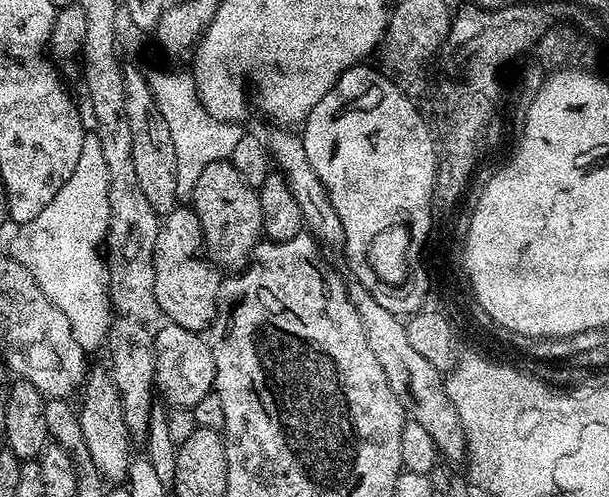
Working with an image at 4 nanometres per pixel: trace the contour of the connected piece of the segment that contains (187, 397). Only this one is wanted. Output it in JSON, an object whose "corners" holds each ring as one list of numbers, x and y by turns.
{"corners":[[166,322,159,328,155,349,155,387,171,403,170,406,193,409,204,397,212,394,216,367,211,346,200,332]]}

